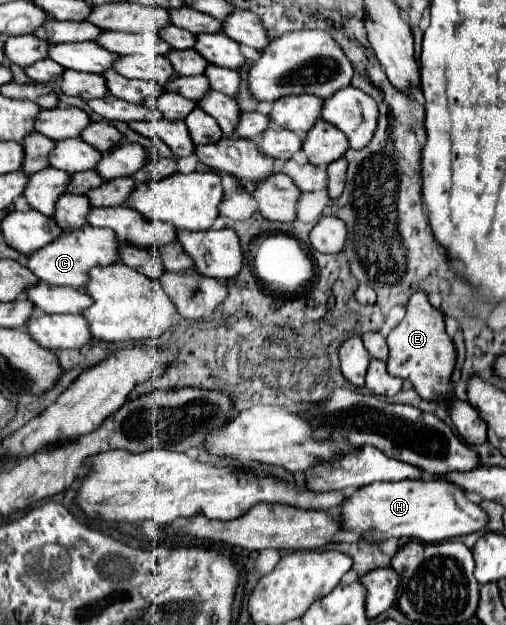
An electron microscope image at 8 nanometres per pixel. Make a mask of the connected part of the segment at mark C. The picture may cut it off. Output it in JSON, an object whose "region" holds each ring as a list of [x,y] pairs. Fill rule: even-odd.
{"region":[[[86,225],[78,231],[66,231],[56,241],[32,253],[28,261],[28,269],[36,273],[36,277],[40,277],[44,283],[82,289],[88,283],[88,271],[92,267],[120,261],[120,247],[122,245],[116,241],[116,233],[112,233],[112,229],[100,229],[100,227]]]}

